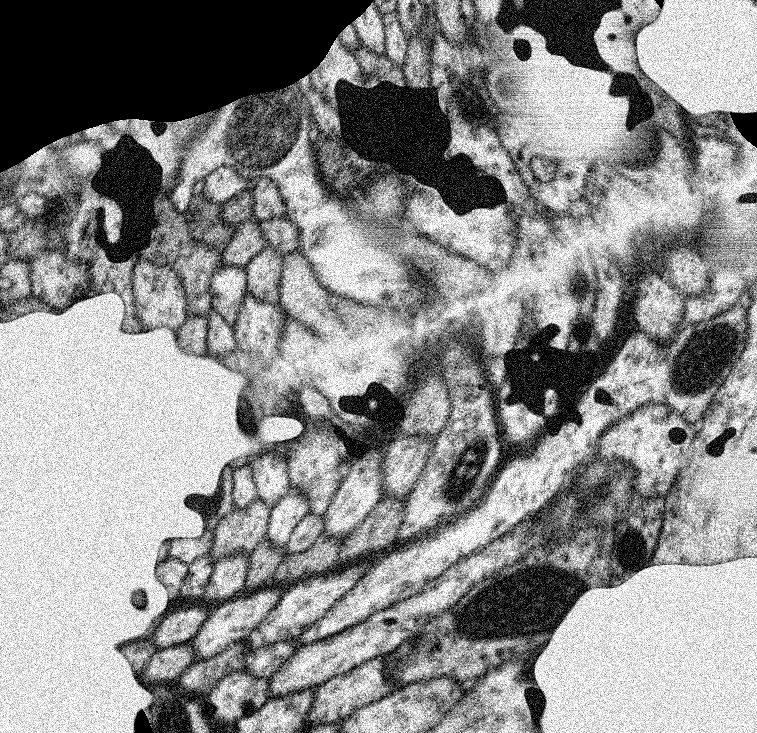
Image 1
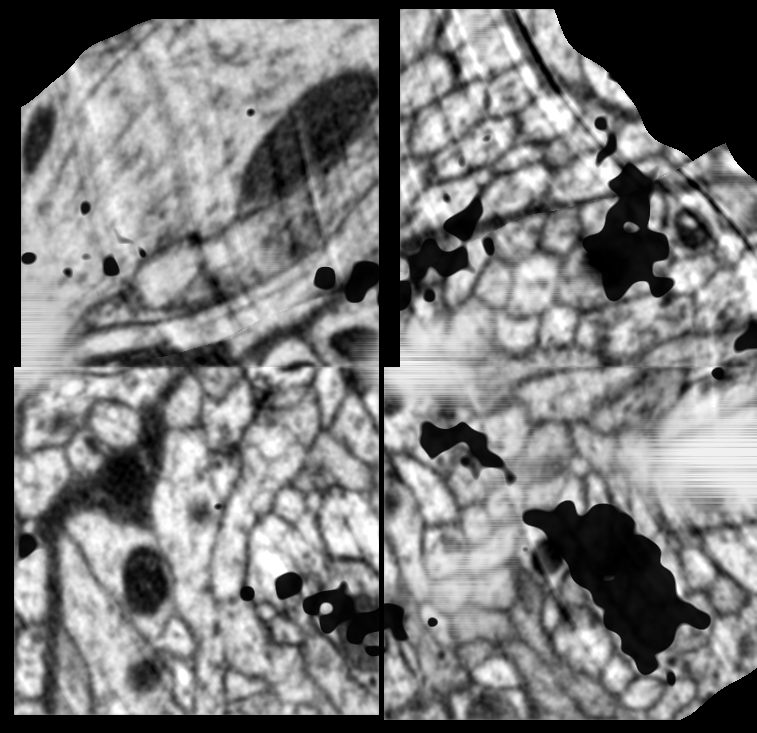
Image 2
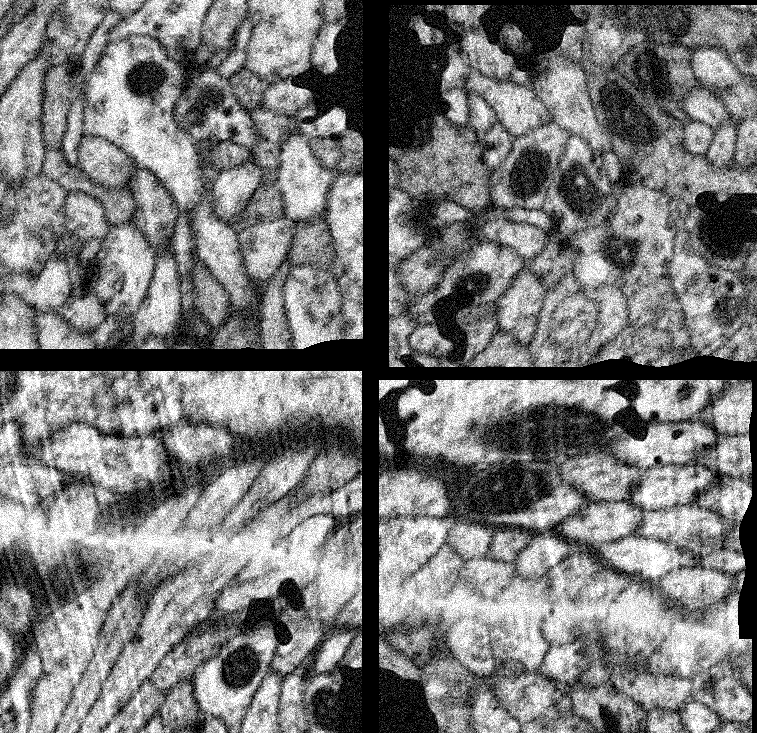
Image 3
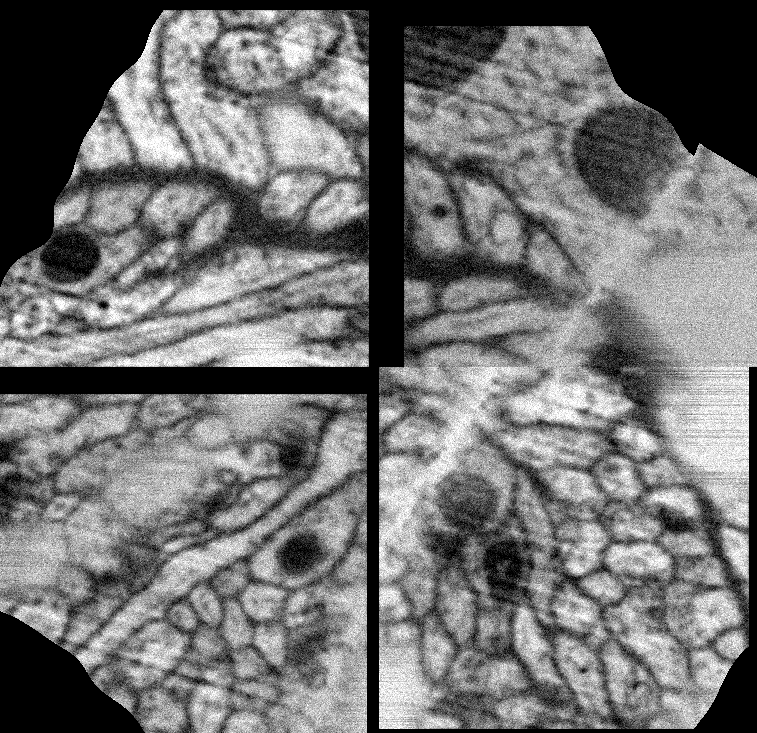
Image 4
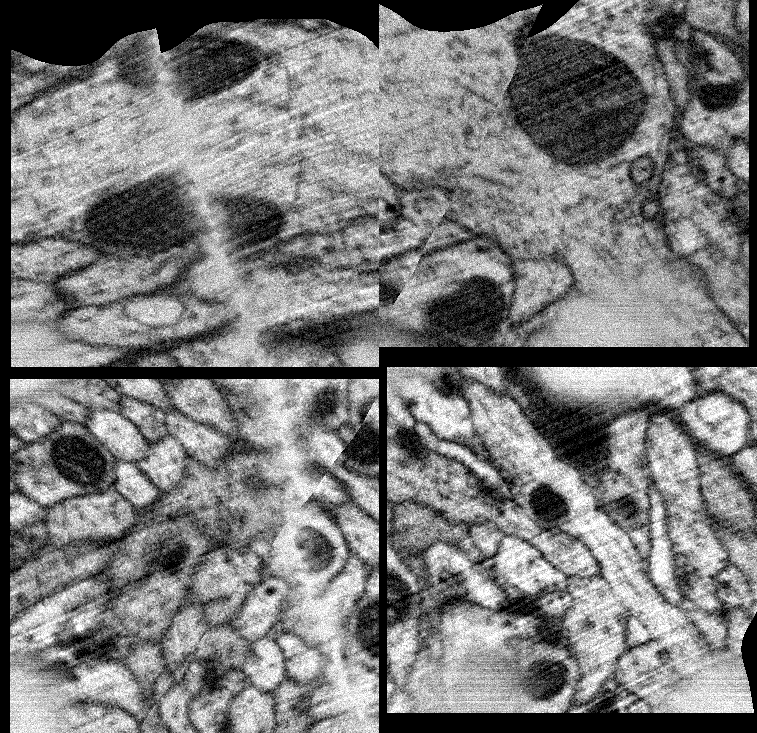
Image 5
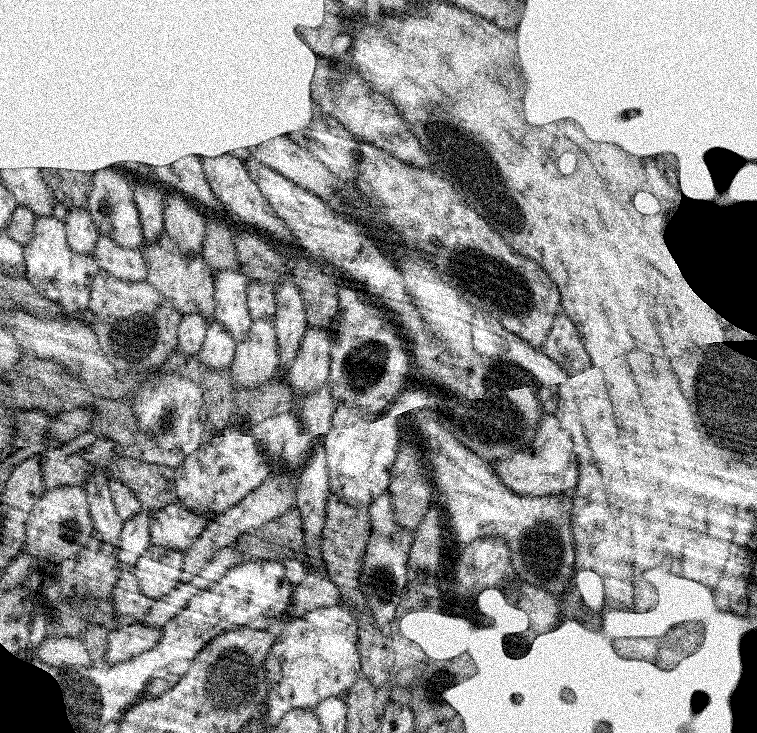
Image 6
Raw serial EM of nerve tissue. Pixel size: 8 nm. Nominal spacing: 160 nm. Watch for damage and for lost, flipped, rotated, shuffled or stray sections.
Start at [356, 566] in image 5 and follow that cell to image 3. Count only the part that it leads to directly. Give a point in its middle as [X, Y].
[293, 724]

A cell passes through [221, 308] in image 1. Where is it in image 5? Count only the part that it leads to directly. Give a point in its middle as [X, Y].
[302, 664]

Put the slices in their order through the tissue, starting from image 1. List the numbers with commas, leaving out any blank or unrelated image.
1, 6, 2, 5, 4, 3

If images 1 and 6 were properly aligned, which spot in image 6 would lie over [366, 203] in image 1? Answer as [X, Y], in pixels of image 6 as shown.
[211, 658]

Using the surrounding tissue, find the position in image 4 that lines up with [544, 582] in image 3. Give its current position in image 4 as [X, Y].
[676, 527]

